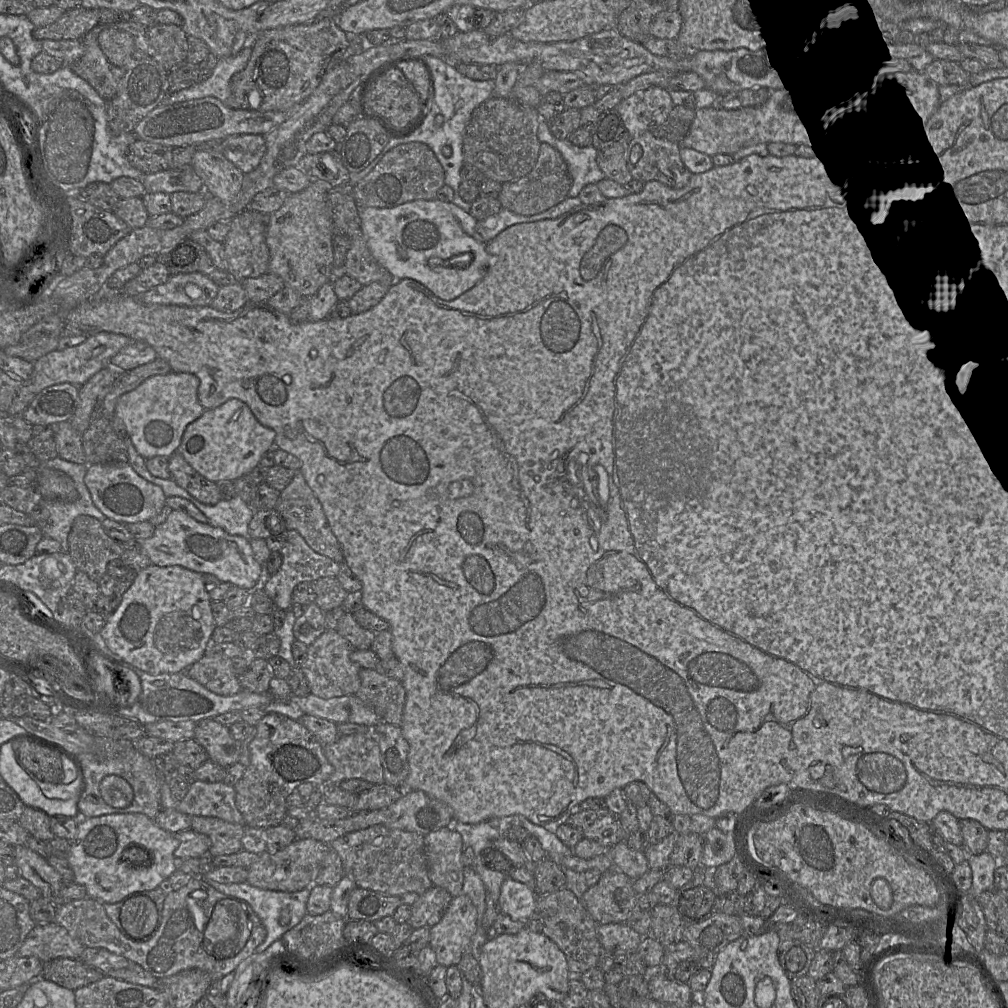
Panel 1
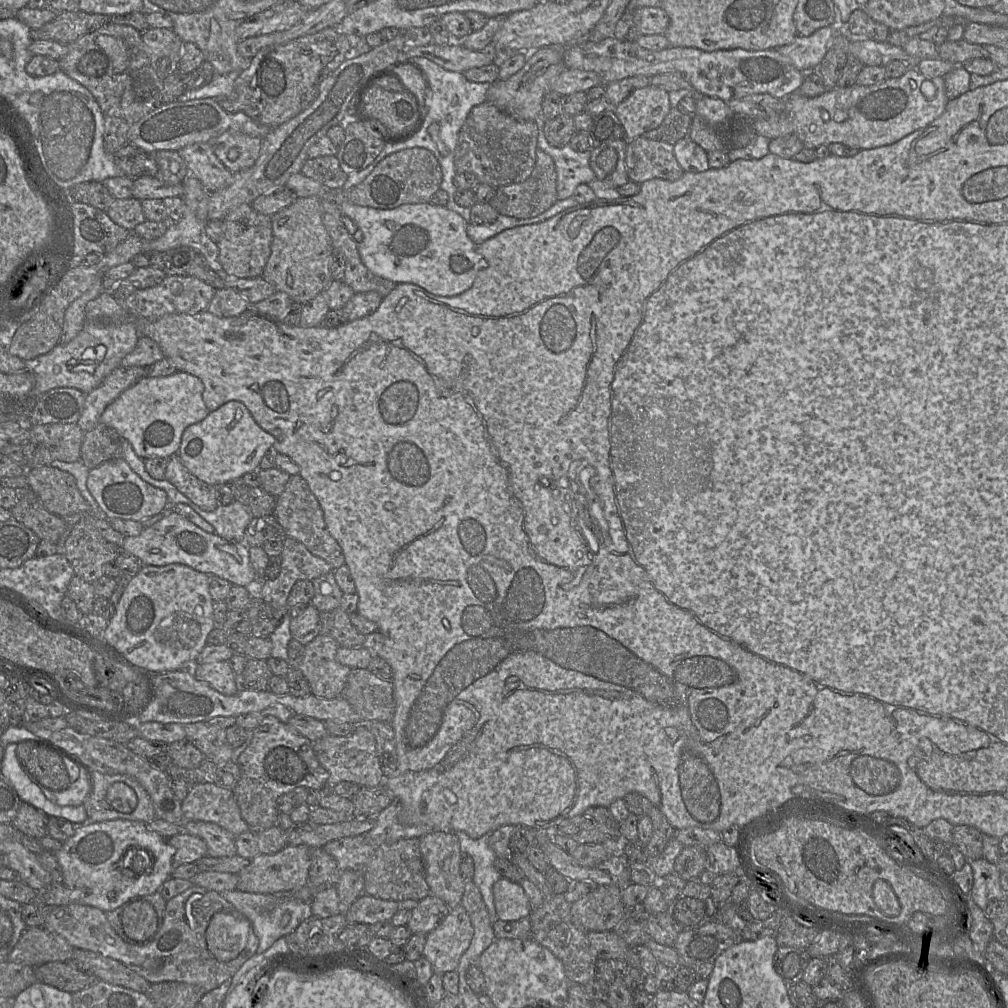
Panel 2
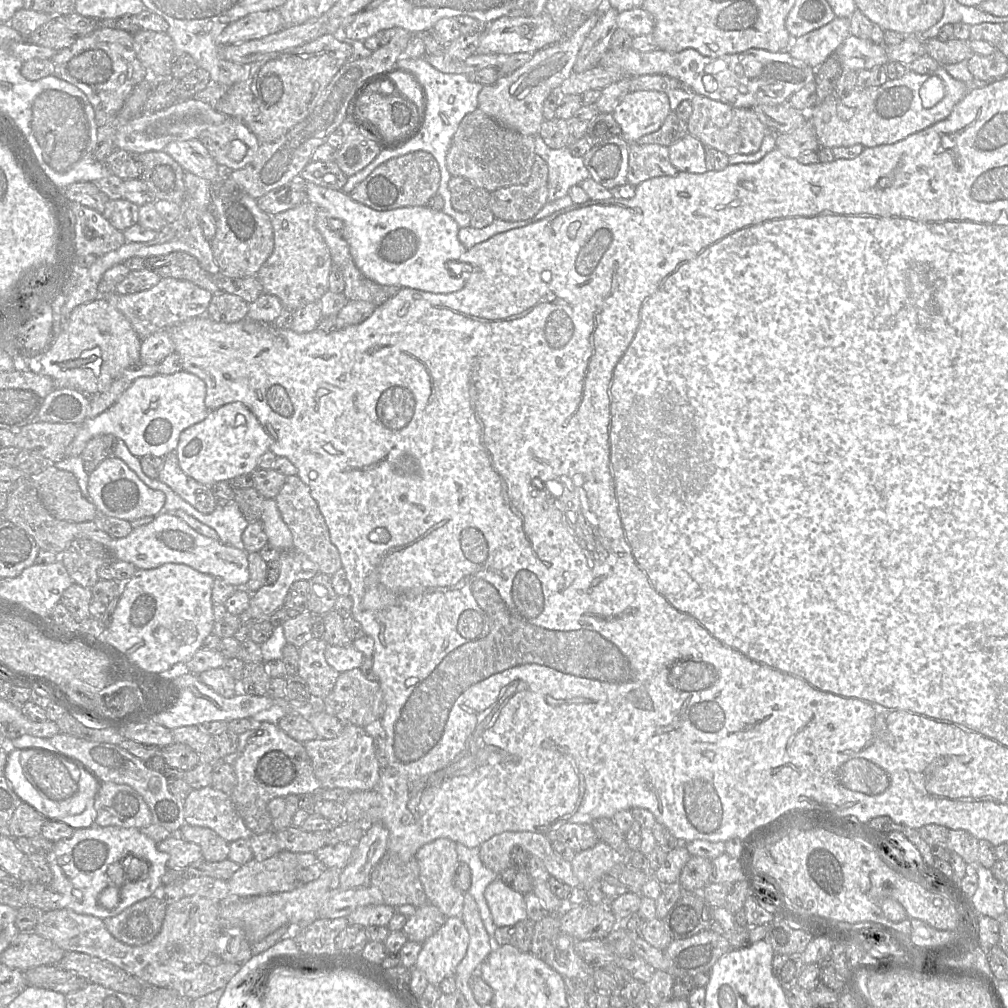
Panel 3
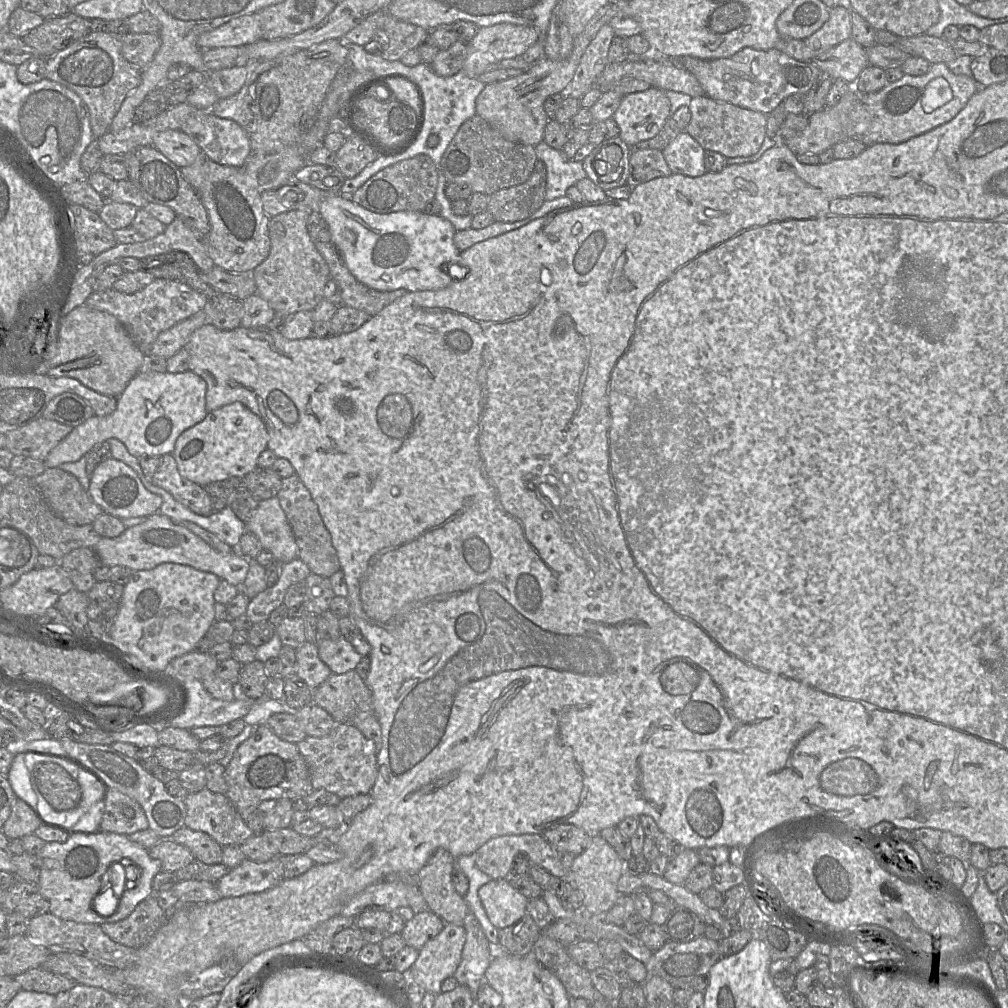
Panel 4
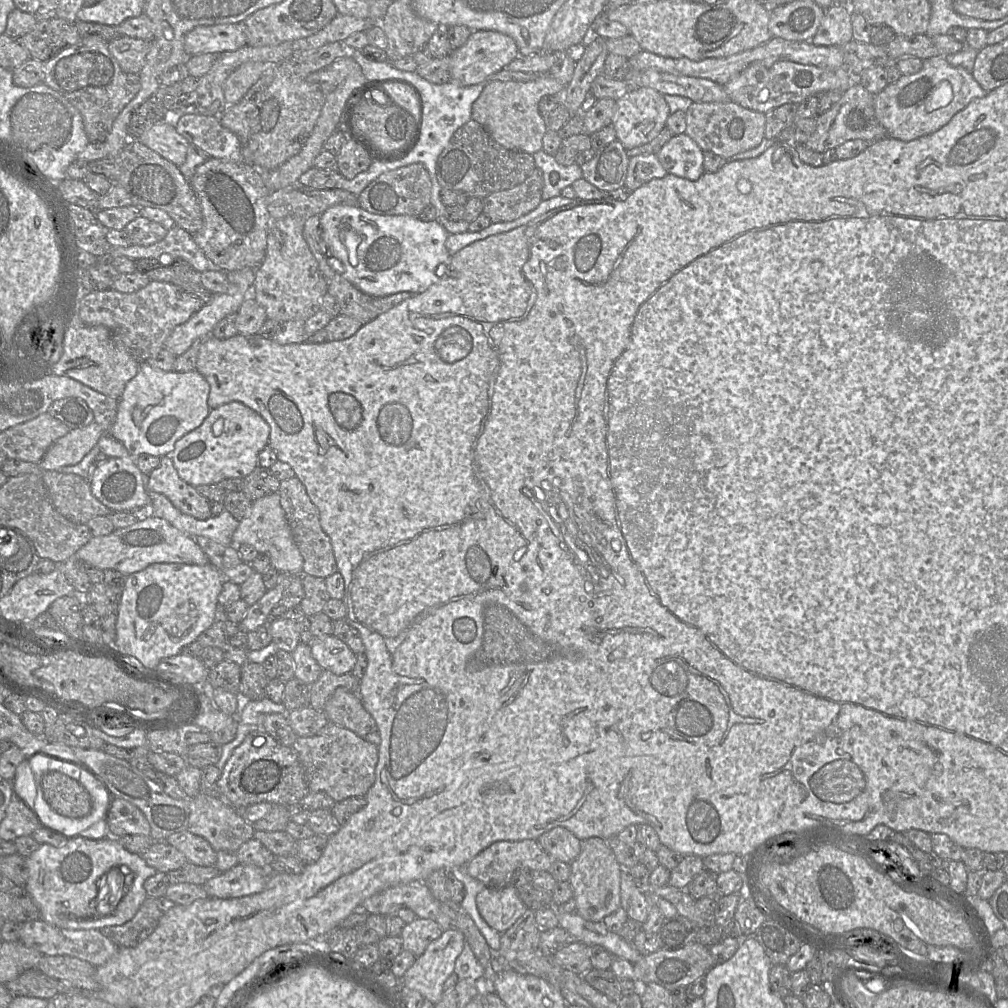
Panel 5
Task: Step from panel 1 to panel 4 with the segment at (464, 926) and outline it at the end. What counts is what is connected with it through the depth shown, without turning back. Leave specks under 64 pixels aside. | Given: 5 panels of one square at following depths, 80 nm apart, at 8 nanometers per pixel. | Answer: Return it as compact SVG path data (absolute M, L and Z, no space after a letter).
M445 924L442 931L419 951L418 958L408 972L408 978L427 992L441 993L443 981L454 976L466 941L463 926Z

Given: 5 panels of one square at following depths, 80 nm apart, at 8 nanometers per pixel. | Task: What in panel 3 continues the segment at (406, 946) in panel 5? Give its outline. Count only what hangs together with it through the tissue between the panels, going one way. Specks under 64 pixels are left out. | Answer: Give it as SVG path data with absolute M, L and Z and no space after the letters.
M426 903L407 918L402 931L408 940L423 944L443 924L447 917L433 904Z

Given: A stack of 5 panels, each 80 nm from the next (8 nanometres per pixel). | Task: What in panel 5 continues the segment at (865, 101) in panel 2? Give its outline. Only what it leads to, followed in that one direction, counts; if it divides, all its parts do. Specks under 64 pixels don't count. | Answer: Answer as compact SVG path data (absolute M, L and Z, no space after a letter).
M945 56L923 60L919 72L901 77L887 86L874 98L875 116L886 129L887 137L911 141L931 134L946 125L973 99L987 95L971 72L950 65Z

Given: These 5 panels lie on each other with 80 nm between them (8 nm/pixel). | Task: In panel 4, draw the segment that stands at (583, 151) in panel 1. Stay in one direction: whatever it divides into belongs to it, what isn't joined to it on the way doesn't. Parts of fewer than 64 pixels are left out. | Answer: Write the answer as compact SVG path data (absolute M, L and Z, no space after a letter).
M543 140L534 147L537 159L546 167L545 200L566 195L570 186L587 177L582 162L566 158L561 150L550 147Z

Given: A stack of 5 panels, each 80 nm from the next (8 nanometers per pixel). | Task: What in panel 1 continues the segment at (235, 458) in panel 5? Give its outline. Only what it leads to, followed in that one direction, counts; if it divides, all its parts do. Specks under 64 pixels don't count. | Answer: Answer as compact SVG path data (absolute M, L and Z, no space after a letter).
M231 398L222 405L205 409L204 413L185 429L178 451L184 459L203 477L212 481L235 481L247 475L259 465L262 456L273 450L276 433L267 426L262 425L251 409L240 399Z

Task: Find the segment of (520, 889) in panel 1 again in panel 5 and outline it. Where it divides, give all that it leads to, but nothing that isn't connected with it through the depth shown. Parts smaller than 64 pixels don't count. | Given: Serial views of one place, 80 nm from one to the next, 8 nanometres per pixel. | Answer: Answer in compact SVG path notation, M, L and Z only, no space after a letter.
M512 885L485 887L477 894L476 905L485 922L500 934L510 929L528 909Z

